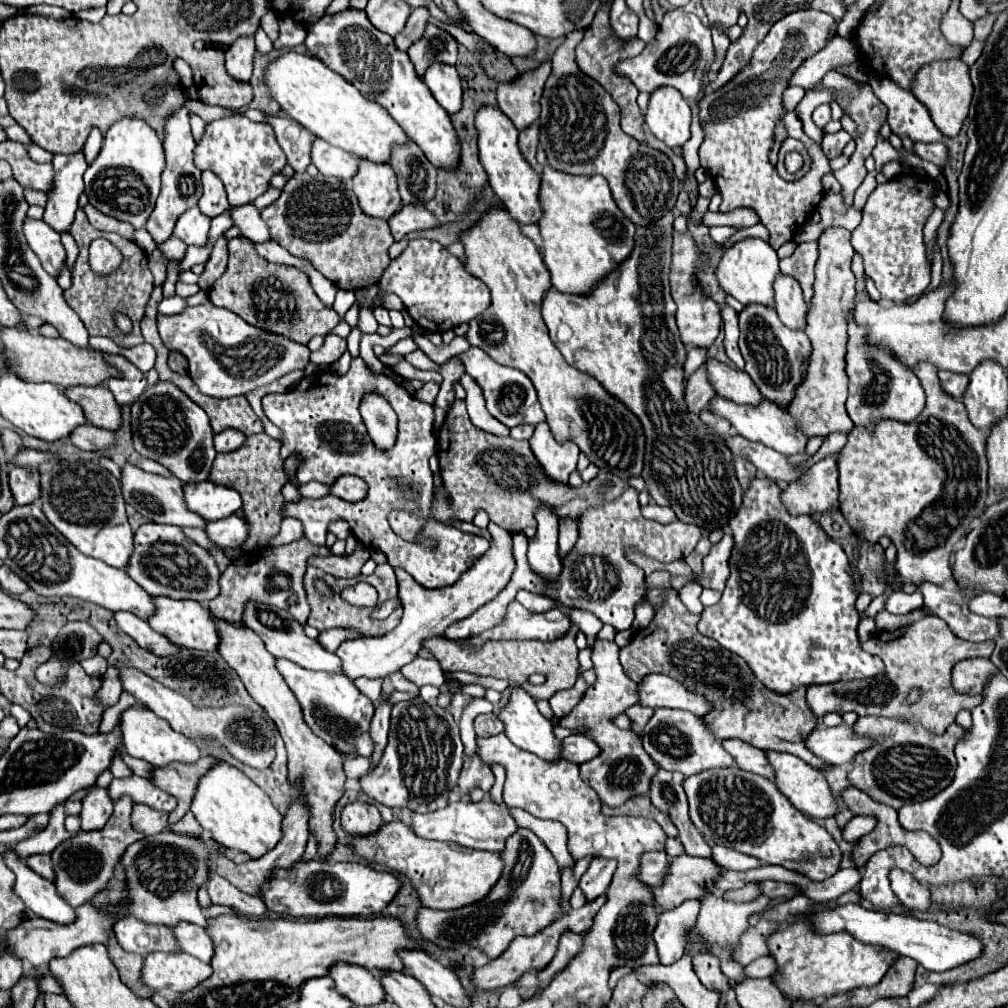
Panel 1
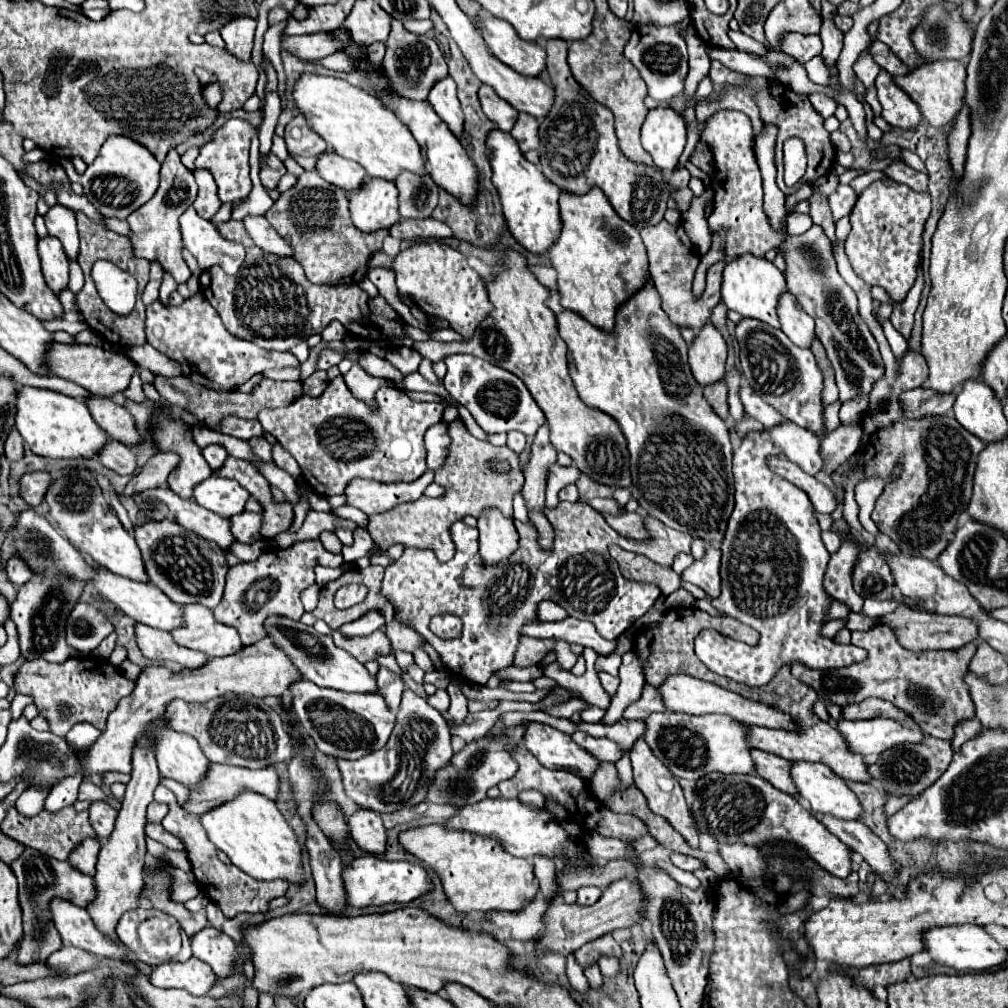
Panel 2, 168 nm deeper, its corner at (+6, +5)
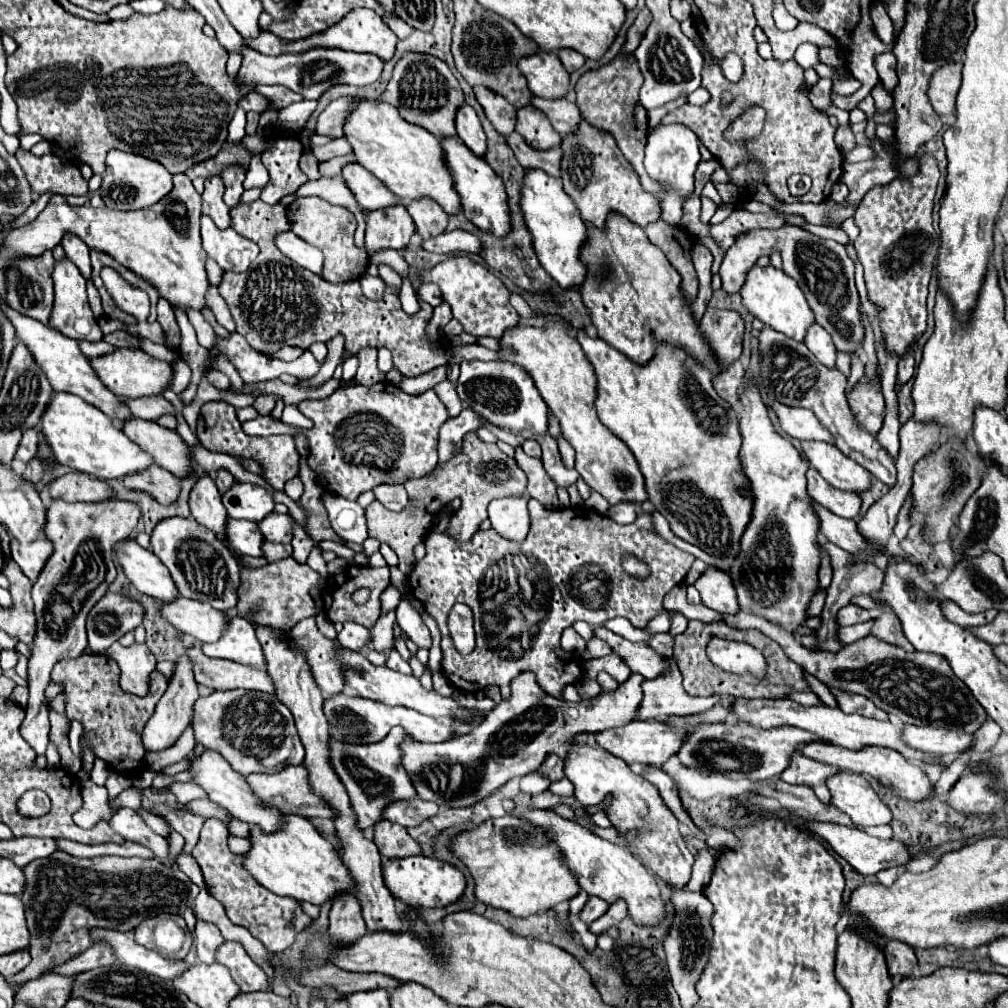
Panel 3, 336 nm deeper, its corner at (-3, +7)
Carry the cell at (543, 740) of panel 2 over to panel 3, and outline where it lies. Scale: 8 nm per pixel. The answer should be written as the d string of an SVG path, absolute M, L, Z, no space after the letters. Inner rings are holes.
M567 743L569 753L565 759L565 775L575 785L575 797L581 805L601 805L607 797L611 797L609 807L603 807L611 825L619 831L619 835L627 835L627 831L639 831L635 839L627 841L627 849L641 859L645 867L649 867L661 881L665 881L673 889L683 889L691 877L691 867L695 855L687 849L685 839L677 829L677 819L667 811L665 803L659 797L659 791L641 775L635 775L625 761L613 757L603 749L591 749L589 745L571 745Z

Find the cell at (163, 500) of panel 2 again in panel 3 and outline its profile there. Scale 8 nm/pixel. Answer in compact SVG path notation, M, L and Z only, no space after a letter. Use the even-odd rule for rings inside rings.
M229 519L227 521L227 539L239 551L239 555L251 555L251 557L263 557L263 543L265 537L259 531L257 523L241 521L241 519Z

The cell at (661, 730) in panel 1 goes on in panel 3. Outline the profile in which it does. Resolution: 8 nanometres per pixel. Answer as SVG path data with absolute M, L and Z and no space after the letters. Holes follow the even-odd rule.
M747 723L697 725L691 731L691 739L683 743L679 751L679 761L703 773L723 773L737 779L767 779L781 775L789 767L793 753L817 741L821 741L817 735L811 735L809 731L799 731L797 727L759 729Z

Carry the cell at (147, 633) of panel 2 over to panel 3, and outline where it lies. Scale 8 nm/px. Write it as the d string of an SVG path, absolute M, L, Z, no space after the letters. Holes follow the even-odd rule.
M181 635L181 639L187 647L187 655L193 663L195 679L199 685L211 689L253 689L263 693L275 693L267 669L239 665L227 659L211 659L203 655L199 639L191 635Z

